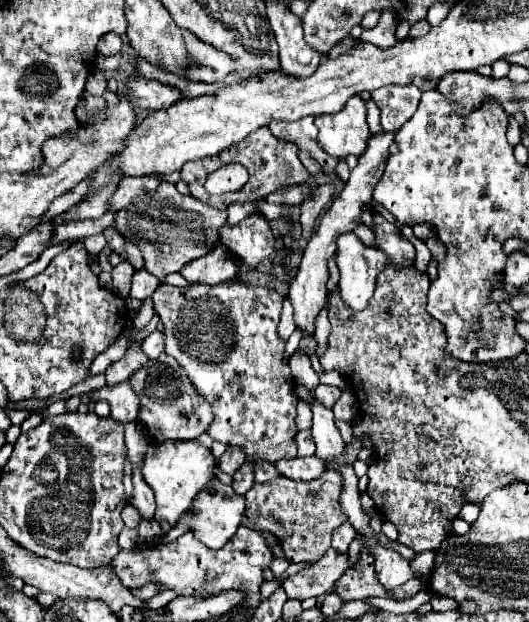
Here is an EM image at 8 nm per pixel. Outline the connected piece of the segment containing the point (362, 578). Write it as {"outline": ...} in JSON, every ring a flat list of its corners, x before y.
{"outline":[[368,548,360,550,360,558,342,574,342,580,336,584,336,592,344,600,360,600,360,598,392,598,390,590,384,588,374,574,374,556]]}

